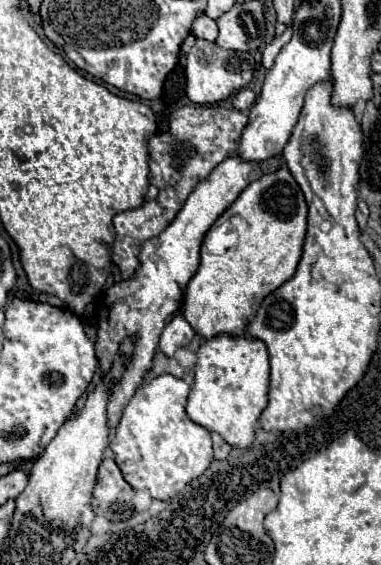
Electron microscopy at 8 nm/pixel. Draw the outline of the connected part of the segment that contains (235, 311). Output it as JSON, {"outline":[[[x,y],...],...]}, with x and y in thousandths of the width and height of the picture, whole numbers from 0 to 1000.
{"outline":[[[738,296],[722,306],[701,306],[696,313],[654,324],[643,338],[617,352],[617,359],[556,400],[575,400],[591,391],[601,391],[606,405],[627,412],[622,434],[596,441],[585,450],[562,450],[530,430],[528,465],[517,483],[501,490],[491,504],[486,536],[480,536],[480,561],[522,593],[543,600],[580,589],[643,593],[648,575],[664,568],[685,533],[711,515],[722,515],[748,497],[759,497],[759,490],[769,490],[780,465],[790,458],[795,430],[806,416],[806,359],[759,299]]]}

